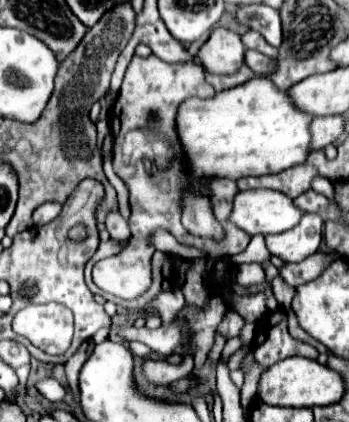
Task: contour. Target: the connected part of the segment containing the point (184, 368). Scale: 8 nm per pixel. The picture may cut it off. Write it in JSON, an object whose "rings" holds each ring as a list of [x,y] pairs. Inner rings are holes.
{"rings":[[[184,349],[184,361],[180,365],[170,365],[160,359],[146,359],[142,365],[146,379],[152,385],[168,385],[172,381],[178,381],[190,375],[192,367],[194,367],[194,359],[192,359],[192,351],[188,349]]]}

